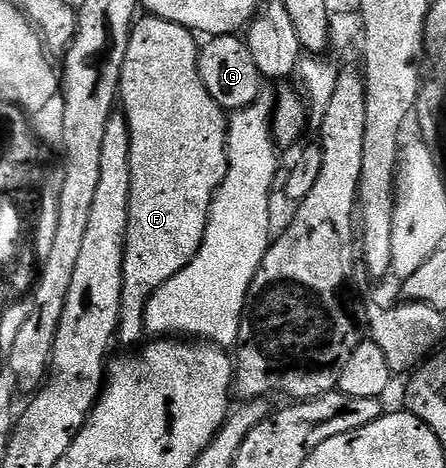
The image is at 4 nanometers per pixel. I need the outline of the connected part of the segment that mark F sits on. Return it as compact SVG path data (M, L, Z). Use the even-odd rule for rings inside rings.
M140 16L131 26L129 47L125 51L125 63L121 67L118 100L121 102L122 114L127 118L131 136L129 223L123 252L123 286L117 330L118 344L127 345L123 347L135 347L144 340L145 307L149 299L197 255L205 239L205 227L215 193L221 188L227 175L229 117L215 102L213 95L209 95L201 79L201 45L195 41L198 41L196 34L177 23L169 23L169 19Z

